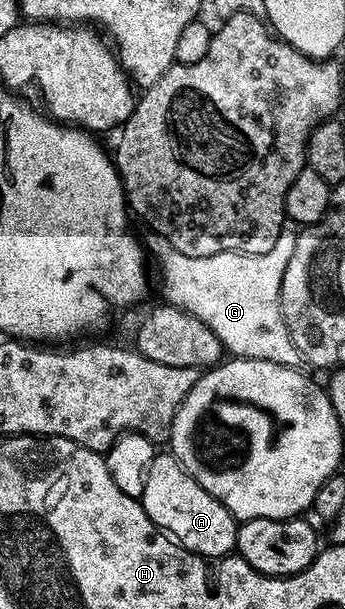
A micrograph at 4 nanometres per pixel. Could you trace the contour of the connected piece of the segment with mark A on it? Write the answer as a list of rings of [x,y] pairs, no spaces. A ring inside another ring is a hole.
[[[154,455],[139,499],[143,510],[147,510],[147,518],[151,518],[157,528],[196,556],[220,558],[230,555],[236,549],[239,522],[229,513],[227,506],[223,506],[223,502],[207,494],[207,490],[203,490],[203,486],[191,478],[189,471],[177,461],[176,456]]]

